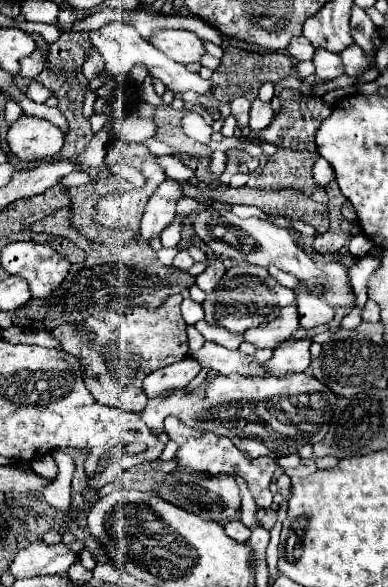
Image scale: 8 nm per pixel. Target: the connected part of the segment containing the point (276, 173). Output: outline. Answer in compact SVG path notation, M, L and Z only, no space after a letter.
M279 149L275 155L269 157L265 169L255 177L255 185L281 187L281 181L283 181L285 187L291 187L291 189L303 187L313 195L315 201L327 205L325 189L319 189L315 185L315 179L311 177L311 169L317 157L319 157L317 153L307 153L307 151L297 153L297 151Z

